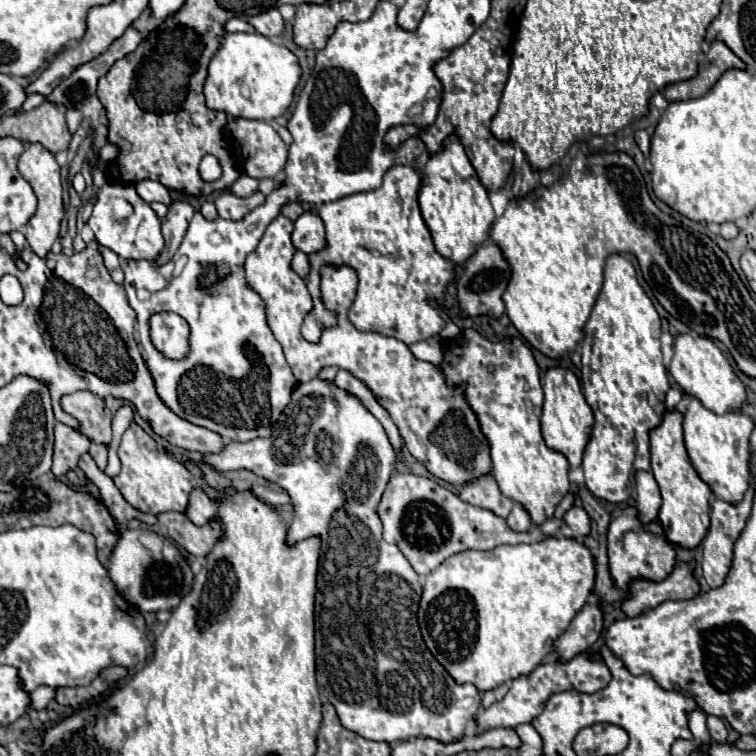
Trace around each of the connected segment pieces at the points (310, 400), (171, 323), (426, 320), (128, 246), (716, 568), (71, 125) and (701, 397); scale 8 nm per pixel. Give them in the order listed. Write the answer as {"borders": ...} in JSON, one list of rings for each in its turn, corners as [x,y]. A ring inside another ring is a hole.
{"borders":[[[[315,378],[293,390],[291,402],[283,410],[279,426],[275,426],[269,440],[255,438],[249,442],[229,442],[219,454],[207,454],[205,464],[219,472],[249,468],[257,476],[279,484],[293,504],[293,522],[287,528],[289,546],[311,536],[321,538],[315,596],[317,684],[335,706],[341,724],[347,730],[377,742],[399,742],[425,736],[449,744],[463,738],[469,718],[473,718],[481,706],[481,694],[473,684],[457,684],[427,652],[417,624],[421,598],[417,572],[395,544],[381,538],[377,504],[395,470],[395,452],[379,420],[369,414],[355,396],[349,396],[333,382]]],[[[173,312],[153,314],[149,320],[149,334],[155,348],[173,360],[181,360],[189,352],[189,324]]],[[[393,166],[385,174],[381,188],[351,194],[319,208],[325,220],[327,246],[307,256],[311,268],[305,284],[313,298],[313,308],[301,326],[307,342],[319,342],[323,328],[337,324],[337,316],[323,306],[319,294],[319,268],[323,264],[349,264],[357,270],[359,288],[349,310],[349,322],[357,330],[379,332],[405,344],[415,344],[437,336],[445,328],[441,312],[445,312],[445,292],[455,270],[447,258],[437,254],[429,228],[423,224],[415,192],[419,192],[419,172],[411,166]],[[429,300],[439,302],[439,310]]],[[[105,184],[95,200],[93,214],[89,218],[89,226],[95,232],[95,238],[99,244],[111,248],[121,258],[133,258],[133,260],[153,260],[163,250],[163,236],[161,236],[161,220],[155,216],[151,206],[143,202],[133,186],[121,186],[121,184]],[[111,198],[123,198],[133,206],[133,214],[123,220],[113,220],[113,206]]],[[[751,482],[751,488],[745,492],[745,496],[739,504],[727,504],[719,498],[711,502],[711,524],[707,528],[707,536],[701,542],[703,576],[711,588],[719,588],[725,582],[725,576],[727,576],[727,572],[731,568],[731,560],[733,560],[733,544],[739,538],[739,534],[741,534],[741,530],[743,530],[743,526],[751,514],[751,500],[753,500],[753,482]]],[[[69,108],[66,112],[66,124],[71,134],[74,134],[83,121],[83,115],[76,108]]],[[[687,334],[677,336],[675,338],[675,354],[673,354],[669,372],[675,378],[675,382],[683,388],[683,392],[695,396],[707,410],[711,410],[715,414],[737,410],[737,408],[741,408],[741,404],[747,398],[743,382],[733,372],[733,366],[721,354],[721,350],[715,346],[715,342],[711,338],[705,338],[705,336],[693,338]]]]}

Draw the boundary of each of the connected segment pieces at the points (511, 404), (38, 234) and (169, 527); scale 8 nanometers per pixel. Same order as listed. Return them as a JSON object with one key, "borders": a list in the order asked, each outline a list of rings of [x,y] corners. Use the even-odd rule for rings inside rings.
{"borders":[[[[463,330],[455,340],[445,346],[445,360],[439,366],[449,384],[467,382],[465,398],[473,412],[479,416],[481,430],[491,444],[493,476],[501,492],[519,502],[533,524],[551,520],[557,504],[569,492],[569,462],[563,454],[549,450],[541,436],[541,408],[543,390],[539,382],[539,368],[531,348],[519,338],[489,342],[475,330]],[[487,364],[495,366],[491,374]]],[[[27,144],[25,146],[25,152],[21,154],[19,158],[19,174],[31,184],[37,200],[39,200],[39,206],[37,206],[37,212],[35,216],[27,222],[23,234],[31,246],[31,250],[37,254],[37,256],[47,256],[53,242],[59,238],[59,226],[61,226],[61,220],[63,220],[63,200],[61,200],[61,168],[55,160],[55,156],[43,148],[41,144]]],[[[163,512],[157,518],[167,534],[193,556],[207,556],[223,536],[223,526],[217,520],[211,520],[205,526],[195,526],[189,520],[173,520],[173,512]]]]}

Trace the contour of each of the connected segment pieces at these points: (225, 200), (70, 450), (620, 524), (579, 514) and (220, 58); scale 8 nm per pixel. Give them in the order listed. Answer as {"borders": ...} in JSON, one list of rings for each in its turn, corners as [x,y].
{"borders":[[[[221,192],[215,200],[215,206],[217,206],[217,212],[221,218],[241,220],[241,218],[245,218],[247,212],[251,212],[253,208],[257,208],[263,202],[265,202],[265,194],[261,194],[261,192],[255,192],[247,198],[237,198],[231,192]]],[[[57,422],[55,424],[55,448],[53,448],[53,466],[51,472],[61,478],[67,470],[77,468],[77,460],[89,448],[89,440],[77,430]]],[[[625,508],[621,516],[617,516],[607,534],[609,546],[609,568],[615,584],[621,590],[627,590],[627,584],[633,578],[649,578],[649,580],[663,580],[675,568],[675,546],[667,540],[663,526],[653,520],[651,524],[643,524],[637,518],[635,508]]],[[[571,508],[565,516],[563,516],[563,528],[561,534],[565,538],[573,538],[579,540],[583,536],[587,536],[591,532],[591,518],[585,512],[585,508]]],[[[237,32],[227,34],[221,40],[221,48],[209,64],[209,76],[203,92],[207,108],[211,110],[221,110],[233,118],[273,120],[283,116],[291,106],[299,78],[301,66],[289,48],[275,44],[257,32]]]]}

